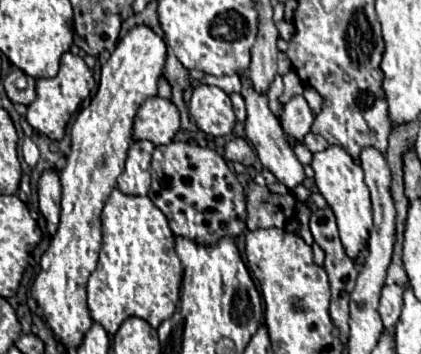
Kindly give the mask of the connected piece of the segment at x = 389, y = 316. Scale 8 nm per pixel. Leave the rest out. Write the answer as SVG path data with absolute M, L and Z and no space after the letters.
M384 285L382 293L380 293L380 305L378 305L378 313L382 317L384 329L386 331L394 331L394 325L400 317L400 309L402 309L402 287L398 285Z

